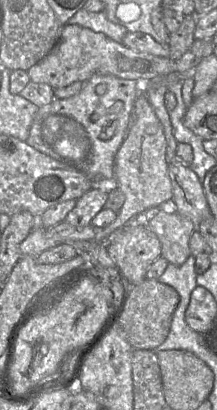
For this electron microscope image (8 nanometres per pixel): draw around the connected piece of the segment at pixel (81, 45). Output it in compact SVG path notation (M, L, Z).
M65 24L51 52L28 70L30 80L46 83L54 89L88 81L94 74L114 75L123 79L149 81L175 72L175 62L165 57L132 50L103 33L76 24Z

